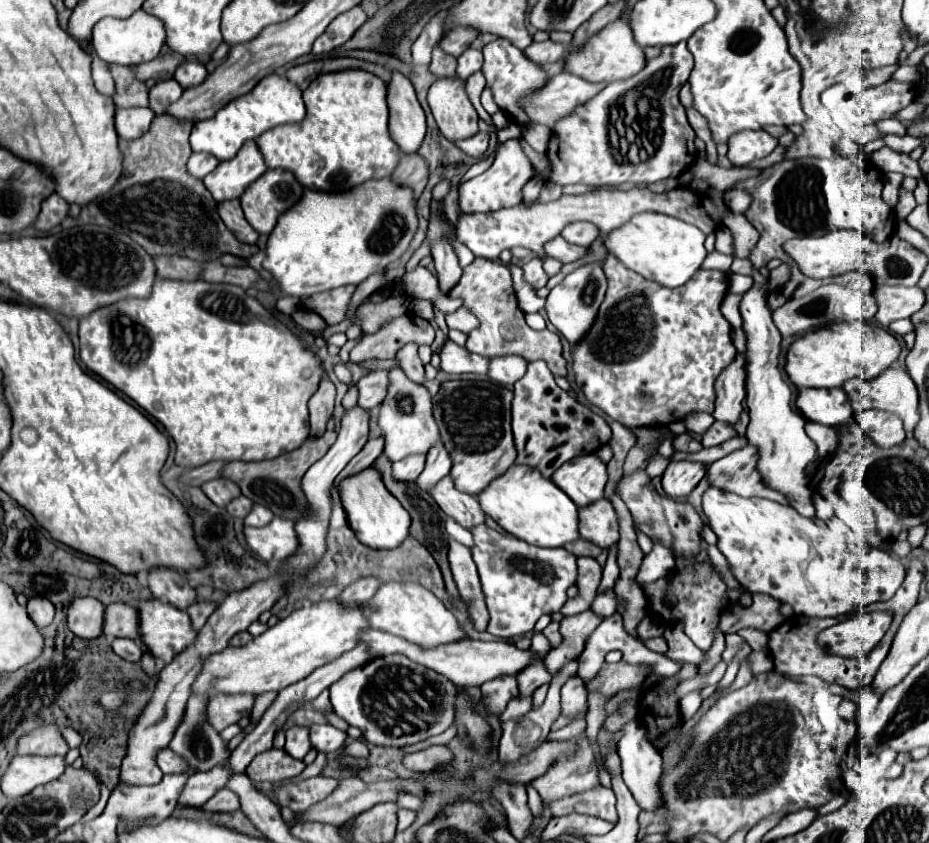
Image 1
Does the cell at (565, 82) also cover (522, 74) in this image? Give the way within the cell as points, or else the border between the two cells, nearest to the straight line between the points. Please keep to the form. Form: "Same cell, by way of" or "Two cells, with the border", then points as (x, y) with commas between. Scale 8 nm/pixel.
Two cells, with the border (527, 116), (524, 115), (519, 102), (523, 99), (523, 96), (534, 92), (543, 86), (544, 83), (547, 83), (550, 75)

